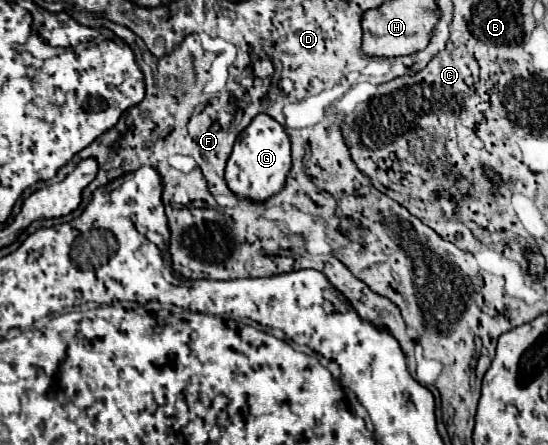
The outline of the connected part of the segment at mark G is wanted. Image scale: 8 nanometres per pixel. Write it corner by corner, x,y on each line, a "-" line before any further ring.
261,113
237,137
233,153
227,159
225,181
237,197
249,199
253,203
263,203
269,197
277,195
285,187
285,179
287,179
289,169
291,169
291,143
289,143
289,137
287,137
285,129
275,119

